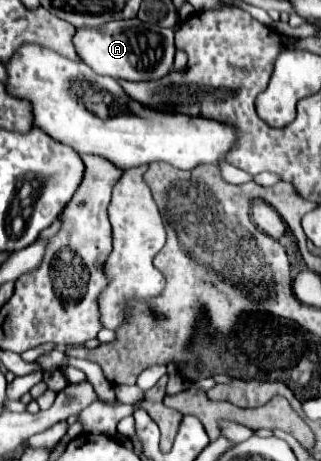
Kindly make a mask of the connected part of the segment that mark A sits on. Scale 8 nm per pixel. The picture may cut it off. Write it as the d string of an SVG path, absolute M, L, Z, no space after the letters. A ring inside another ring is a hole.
M135 19L103 23L97 29L75 29L73 35L77 55L99 75L109 75L127 81L151 81L167 75L173 69L175 27L163 29Z

